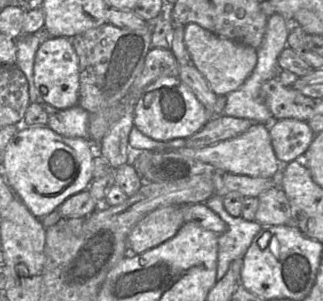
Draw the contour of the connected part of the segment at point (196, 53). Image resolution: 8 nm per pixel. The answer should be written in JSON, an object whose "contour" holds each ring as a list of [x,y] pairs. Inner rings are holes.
{"contour":[[[188,23],[184,26],[183,41],[193,65],[208,82],[216,96],[226,96],[238,89],[257,63],[257,52],[253,47],[219,37],[196,23]]]}

